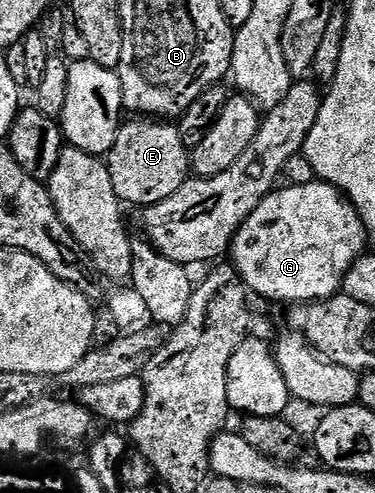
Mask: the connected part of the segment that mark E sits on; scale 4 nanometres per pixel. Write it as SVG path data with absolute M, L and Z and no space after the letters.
M132 118L132 121L125 121L119 130L118 136L115 138L114 148L111 149L110 153L106 156L106 165L108 171L110 172L111 184L114 186L114 192L119 196L122 202L128 202L130 200L132 203L136 204L138 208L143 208L145 206L153 206L155 203L160 203L162 199L168 196L172 196L174 192L180 189L182 184L188 181L191 171L191 155L189 149L184 145L184 141L181 138L180 129L177 125L172 125L166 123L166 120L155 120L152 118Z

